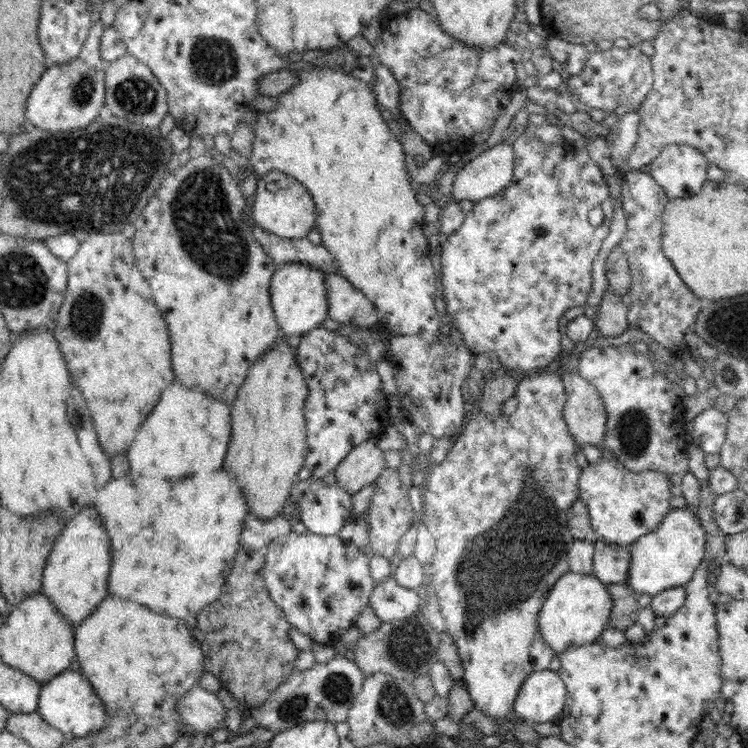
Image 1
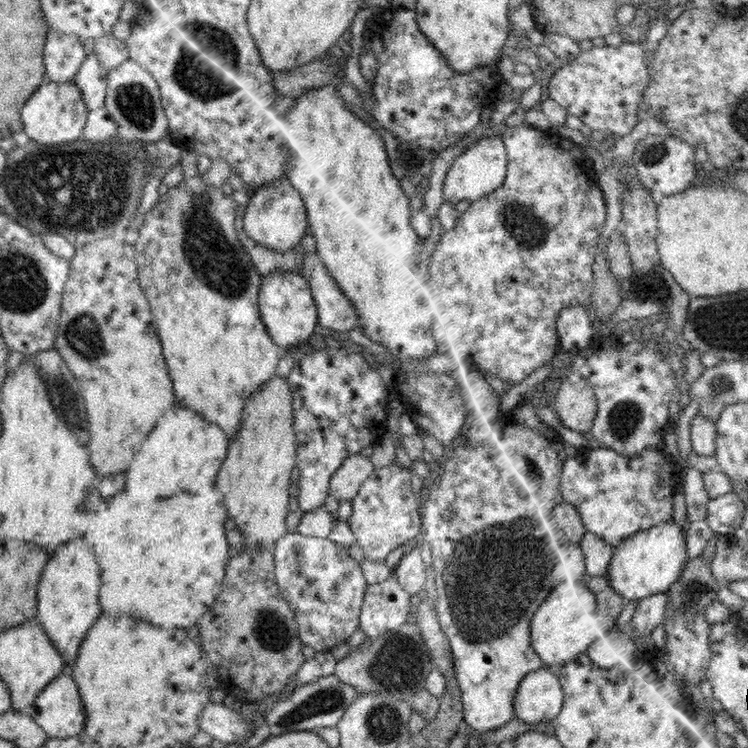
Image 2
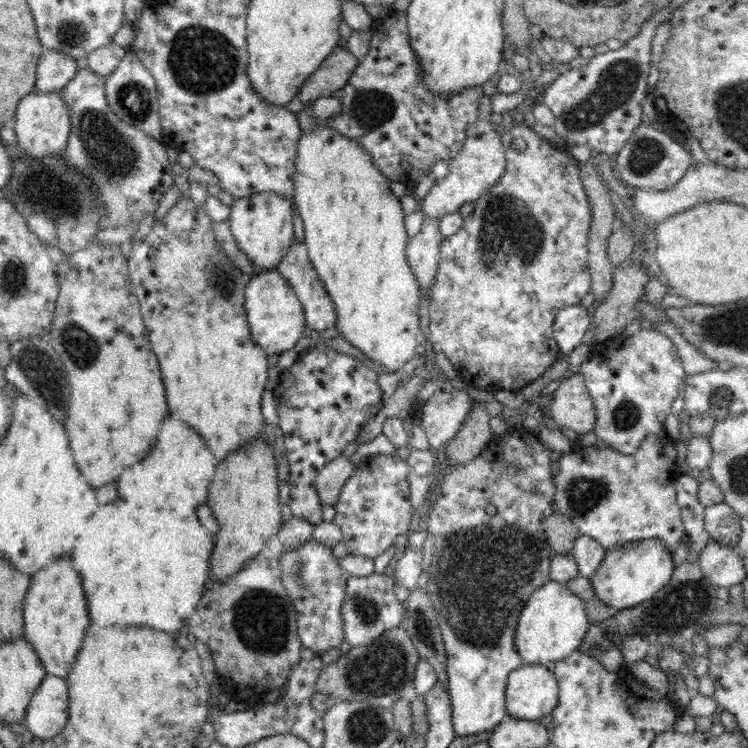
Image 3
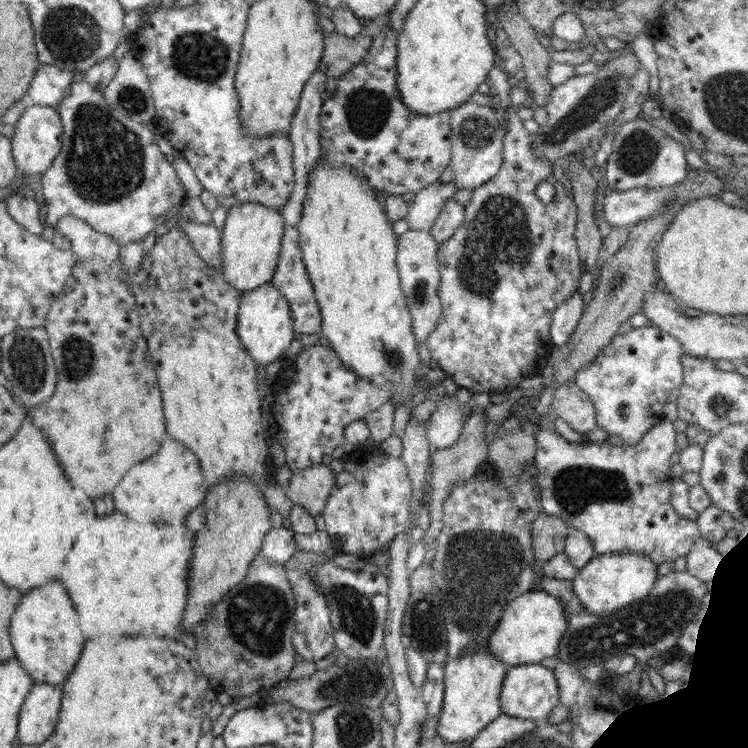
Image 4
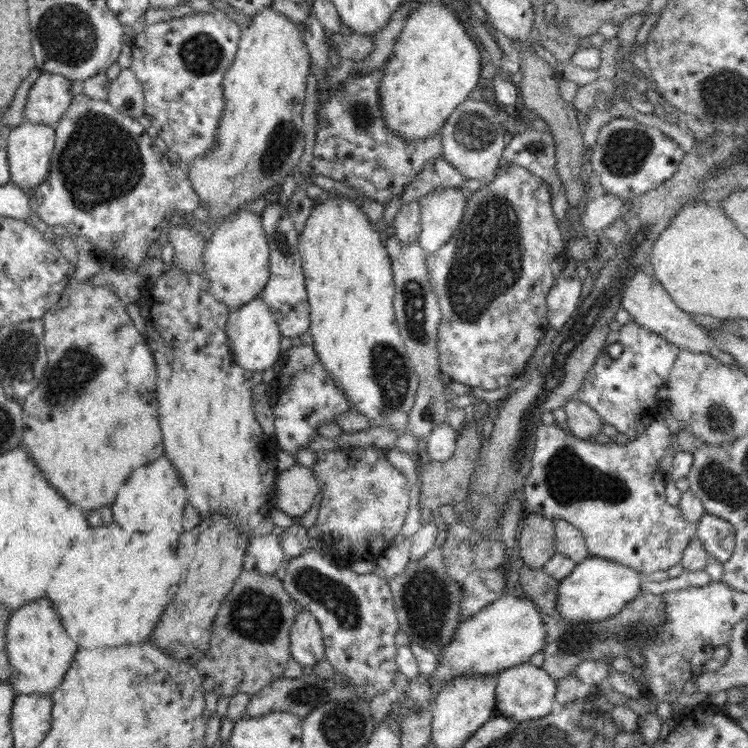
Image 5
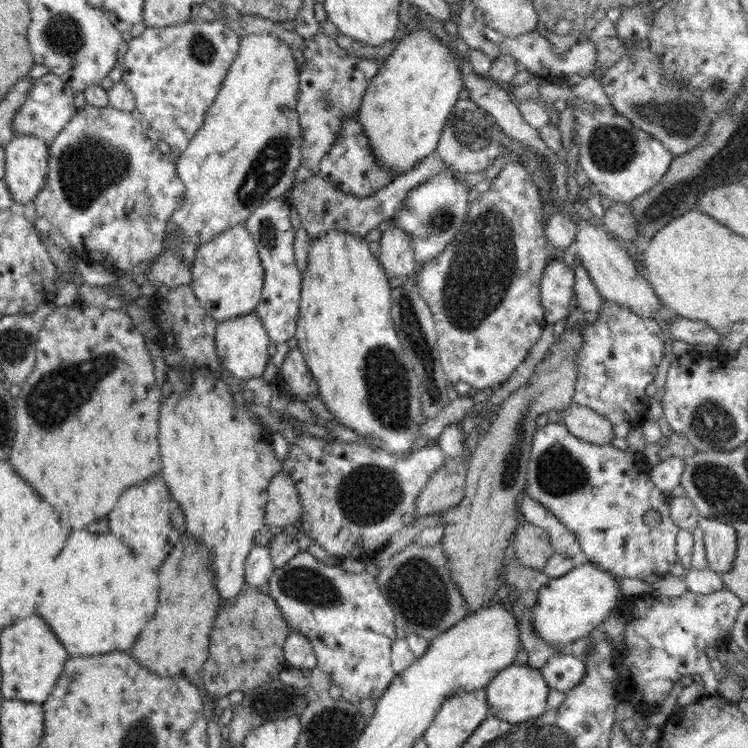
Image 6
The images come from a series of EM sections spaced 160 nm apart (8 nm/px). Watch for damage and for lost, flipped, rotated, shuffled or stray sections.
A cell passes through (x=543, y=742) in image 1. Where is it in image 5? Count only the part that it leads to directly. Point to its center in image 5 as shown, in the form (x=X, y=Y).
(x=497, y=729)

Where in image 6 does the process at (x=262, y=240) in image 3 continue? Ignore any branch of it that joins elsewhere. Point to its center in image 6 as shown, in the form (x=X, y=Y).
(x=228, y=277)

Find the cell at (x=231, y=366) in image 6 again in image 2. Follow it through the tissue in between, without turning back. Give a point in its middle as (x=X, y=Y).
(x=287, y=307)

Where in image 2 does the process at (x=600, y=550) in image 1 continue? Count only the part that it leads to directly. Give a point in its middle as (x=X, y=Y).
(x=597, y=554)

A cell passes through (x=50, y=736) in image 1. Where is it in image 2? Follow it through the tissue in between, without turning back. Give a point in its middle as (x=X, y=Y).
(x=12, y=726)

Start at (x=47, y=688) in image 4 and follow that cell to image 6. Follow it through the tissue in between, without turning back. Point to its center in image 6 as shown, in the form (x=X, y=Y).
(x=21, y=723)

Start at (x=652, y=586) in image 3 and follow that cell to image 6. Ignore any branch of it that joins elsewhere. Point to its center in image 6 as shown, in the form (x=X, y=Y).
(x=569, y=607)

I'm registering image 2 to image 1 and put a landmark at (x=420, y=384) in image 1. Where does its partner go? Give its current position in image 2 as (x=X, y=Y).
(x=423, y=388)

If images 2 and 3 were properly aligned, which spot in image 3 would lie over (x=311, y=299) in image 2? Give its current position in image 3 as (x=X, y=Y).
(x=308, y=295)

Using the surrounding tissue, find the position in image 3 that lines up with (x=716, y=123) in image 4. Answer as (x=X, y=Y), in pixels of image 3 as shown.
(x=716, y=123)

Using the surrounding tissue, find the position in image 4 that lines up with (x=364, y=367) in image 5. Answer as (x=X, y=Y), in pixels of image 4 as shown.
(x=364, y=367)

